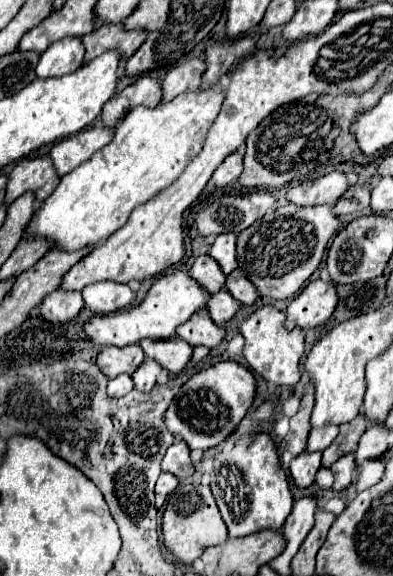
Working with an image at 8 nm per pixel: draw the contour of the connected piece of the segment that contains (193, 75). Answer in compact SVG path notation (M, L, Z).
M205 57L183 60L171 66L163 81L163 103L175 99L187 89L197 89L201 85L203 71L205 71Z

